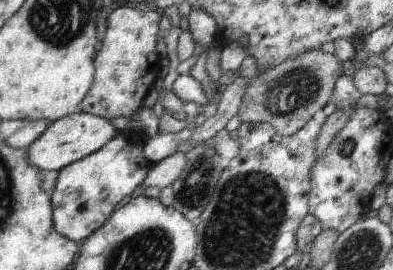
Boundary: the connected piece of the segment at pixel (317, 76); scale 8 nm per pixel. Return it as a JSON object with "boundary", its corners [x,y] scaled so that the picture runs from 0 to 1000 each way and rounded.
{"boundary":[[[794,185],[649,285],[626,326],[608,437],[616,456],[690,456],[723,507],[748,500],[842,378],[847,304],[863,281],[863,222],[847,196]]]}

